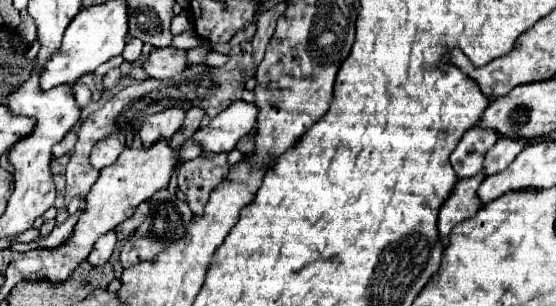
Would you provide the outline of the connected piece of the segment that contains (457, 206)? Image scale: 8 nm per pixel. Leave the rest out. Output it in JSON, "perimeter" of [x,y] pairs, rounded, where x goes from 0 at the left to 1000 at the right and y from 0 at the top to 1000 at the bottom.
{"perimeter":[[[865,556],[847,582],[826,588],[822,621],[815,621],[815,647],[808,647],[808,660],[800,660],[800,673],[793,680],[790,765],[793,765],[797,804],[808,797],[808,758],[815,752],[815,739],[840,719],[869,673],[869,660],[858,641],[858,614],[865,608],[869,582],[872,582],[872,562]]]}

